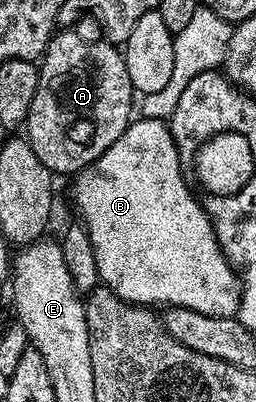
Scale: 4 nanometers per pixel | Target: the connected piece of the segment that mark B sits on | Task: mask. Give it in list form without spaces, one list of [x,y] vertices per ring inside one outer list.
[[[139,117],[128,123],[125,133],[113,141],[111,150],[97,157],[86,171],[78,172],[77,177],[78,218],[95,246],[102,286],[136,305],[163,303],[167,307],[193,309],[214,319],[229,319],[238,312],[239,276],[219,248],[205,209],[201,209],[183,180],[177,145],[171,136],[170,126],[164,120]]]

